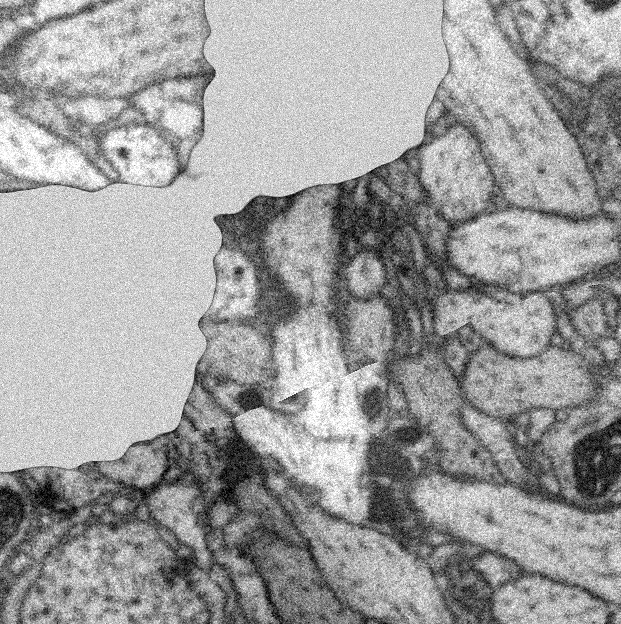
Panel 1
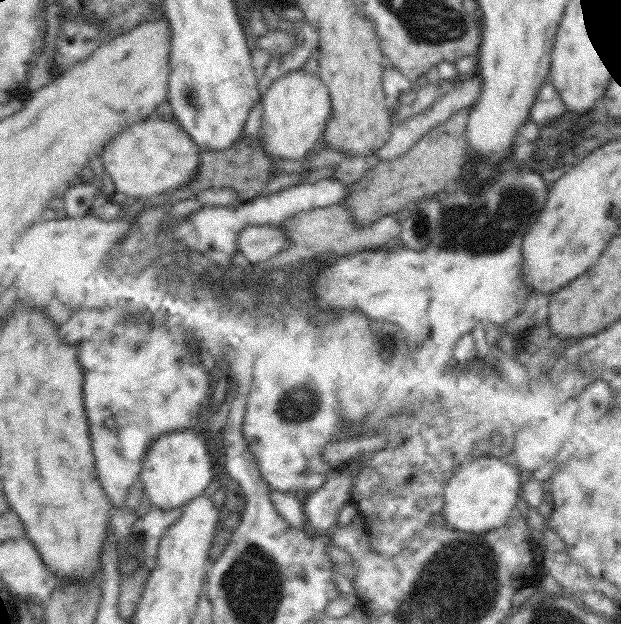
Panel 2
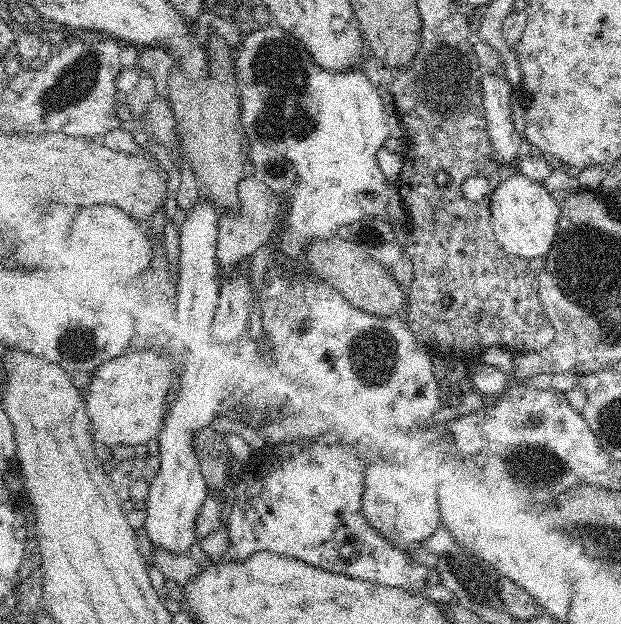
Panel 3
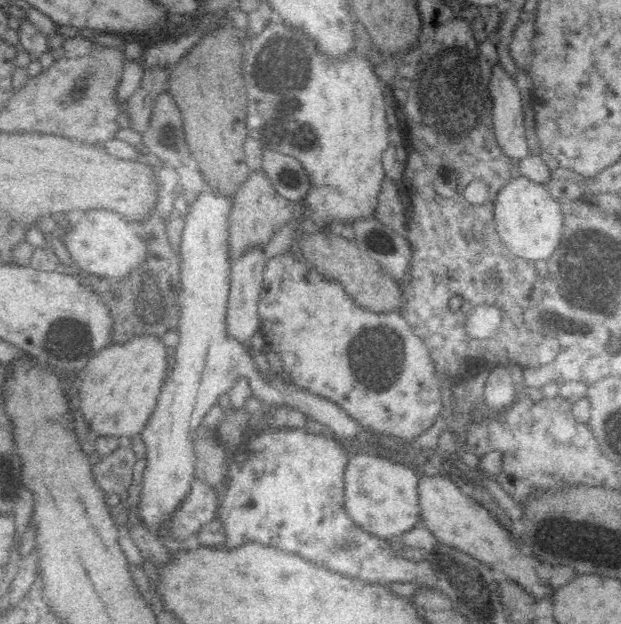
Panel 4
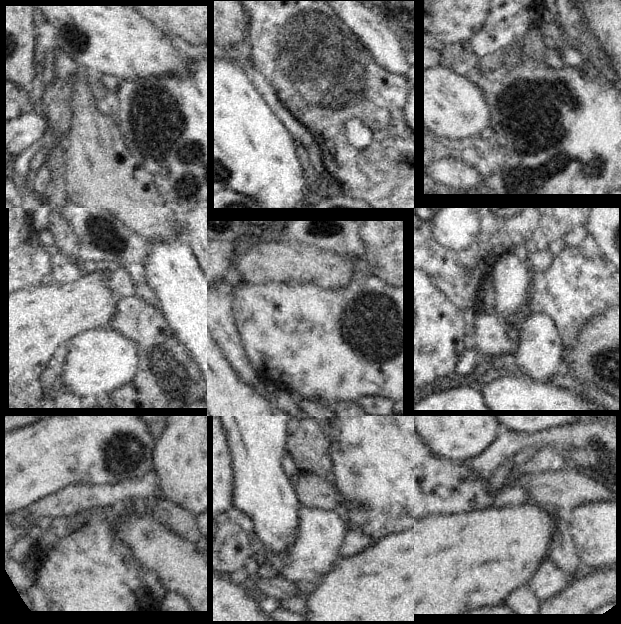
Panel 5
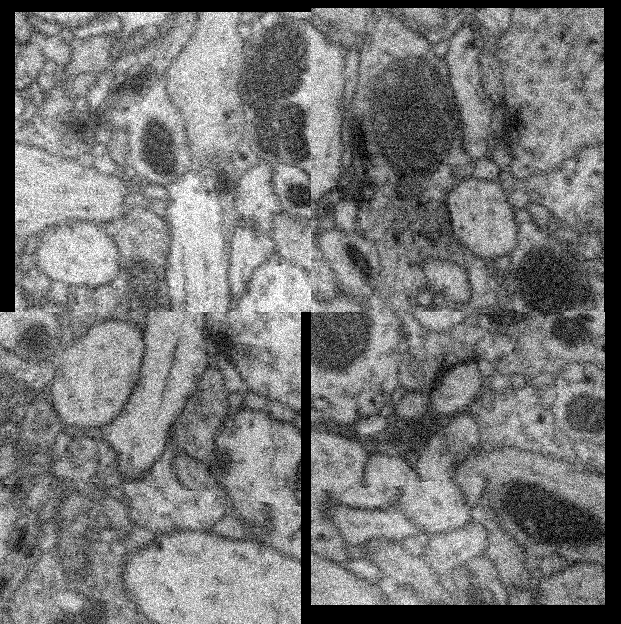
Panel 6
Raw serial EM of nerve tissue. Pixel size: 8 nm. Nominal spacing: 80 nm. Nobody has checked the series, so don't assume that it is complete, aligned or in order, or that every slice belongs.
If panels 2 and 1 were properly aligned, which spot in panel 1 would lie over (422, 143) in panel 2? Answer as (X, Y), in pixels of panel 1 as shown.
(482, 441)

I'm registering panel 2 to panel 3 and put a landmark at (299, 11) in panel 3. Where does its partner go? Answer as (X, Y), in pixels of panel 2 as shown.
(576, 200)

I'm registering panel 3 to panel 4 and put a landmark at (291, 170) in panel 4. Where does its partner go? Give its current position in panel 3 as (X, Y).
(283, 165)

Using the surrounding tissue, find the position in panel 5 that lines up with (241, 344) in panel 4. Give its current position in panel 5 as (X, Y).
(258, 389)

